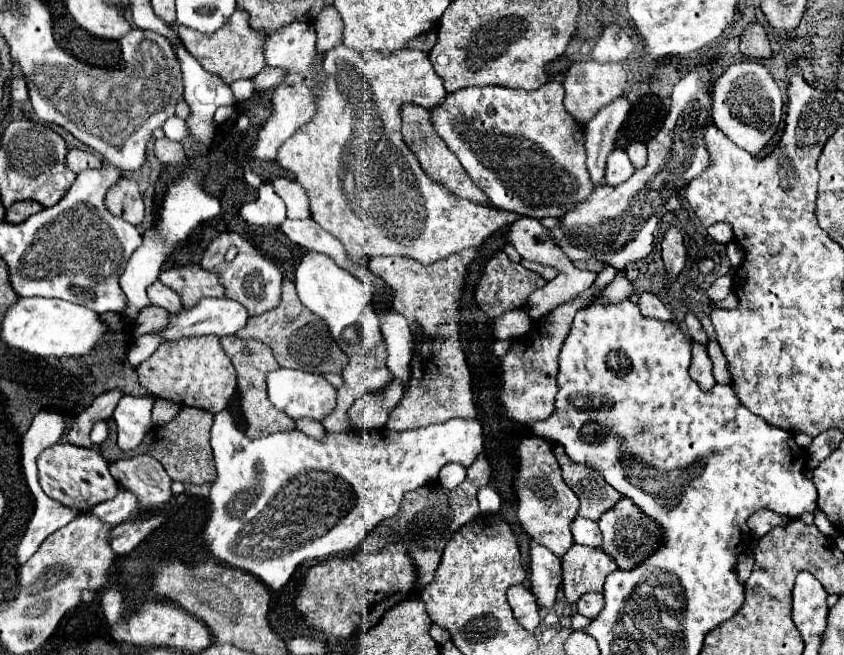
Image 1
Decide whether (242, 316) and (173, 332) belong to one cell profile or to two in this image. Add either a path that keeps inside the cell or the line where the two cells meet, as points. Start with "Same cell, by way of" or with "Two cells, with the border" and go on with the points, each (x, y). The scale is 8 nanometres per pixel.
Same cell, by way of (209, 309)

